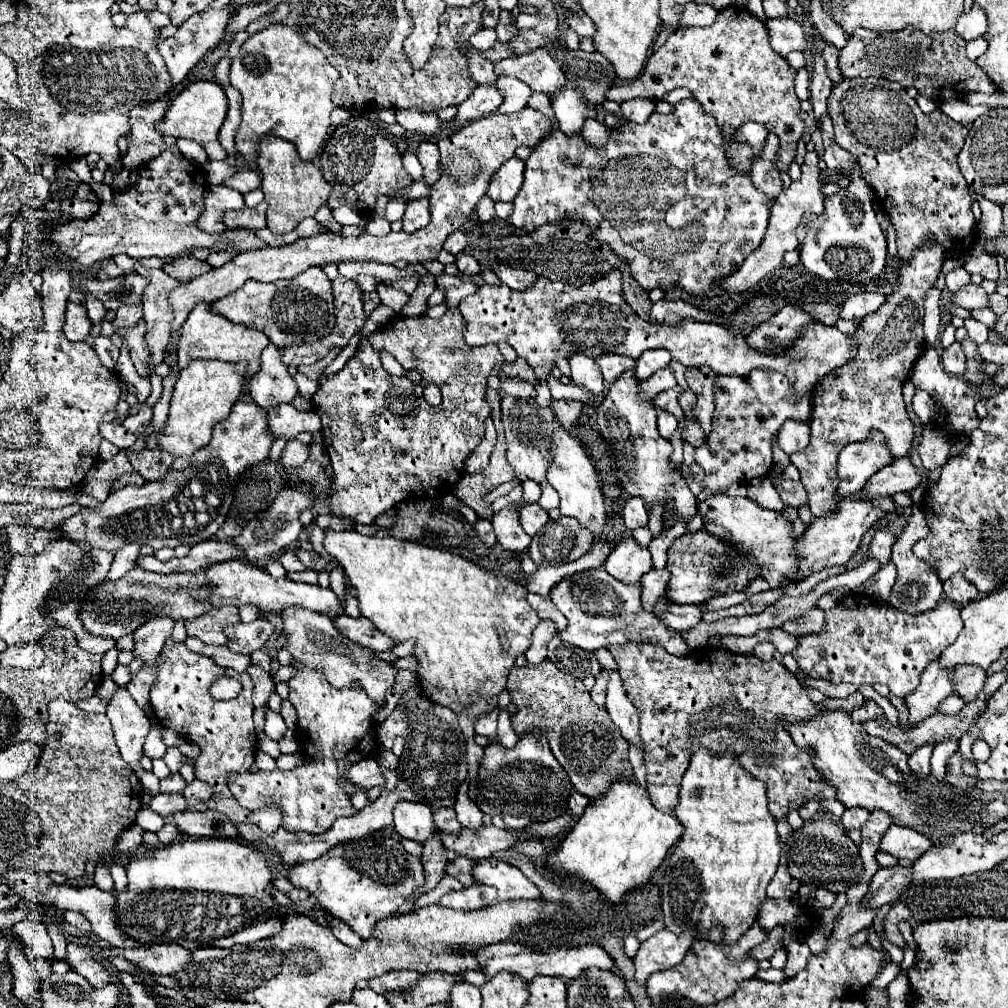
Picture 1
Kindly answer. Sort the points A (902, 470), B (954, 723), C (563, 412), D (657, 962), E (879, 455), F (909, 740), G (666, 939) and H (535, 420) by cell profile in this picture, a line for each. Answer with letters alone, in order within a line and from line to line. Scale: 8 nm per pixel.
A
B F
C
D G
E
H

